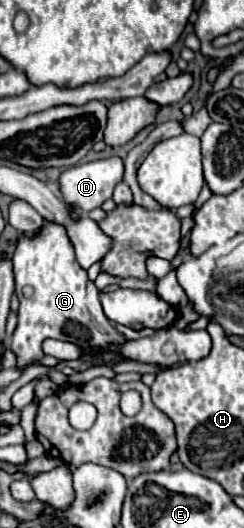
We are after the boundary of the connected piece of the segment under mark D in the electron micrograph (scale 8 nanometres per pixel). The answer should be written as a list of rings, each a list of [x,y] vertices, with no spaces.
[[[118,156],[66,168],[58,178],[62,202],[82,212],[100,208],[112,198],[114,186],[124,180],[124,162]]]

